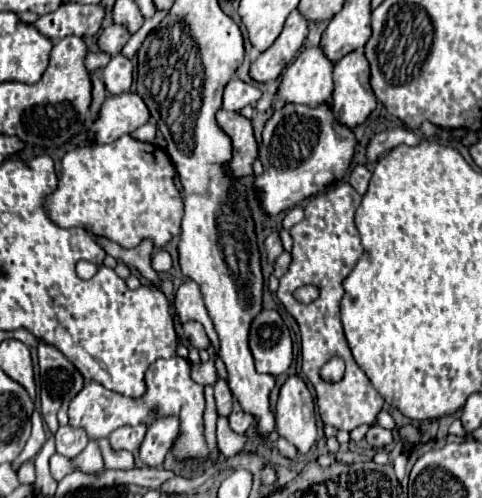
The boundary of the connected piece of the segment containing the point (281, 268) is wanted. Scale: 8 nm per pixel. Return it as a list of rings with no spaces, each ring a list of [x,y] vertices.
[[[282,252],[282,254],[280,254],[280,258],[278,258],[278,260],[276,260],[276,264],[274,264],[274,276],[276,276],[276,278],[282,278],[282,276],[286,274],[286,270],[288,270],[290,262],[292,262],[290,252]]]

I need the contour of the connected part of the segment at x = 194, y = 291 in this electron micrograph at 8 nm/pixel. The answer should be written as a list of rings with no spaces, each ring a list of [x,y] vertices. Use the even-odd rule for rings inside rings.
[[[192,280],[184,282],[178,290],[176,290],[176,312],[180,316],[182,322],[188,322],[188,320],[196,320],[200,322],[204,328],[206,328],[206,334],[210,340],[216,340],[216,330],[214,330],[214,324],[208,316],[208,310],[204,306],[204,300],[202,300],[202,292],[200,292],[200,286]]]

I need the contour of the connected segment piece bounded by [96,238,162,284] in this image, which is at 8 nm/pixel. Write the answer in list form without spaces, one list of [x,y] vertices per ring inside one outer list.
[[[96,238],[96,240],[100,242],[100,246],[104,246],[104,250],[110,256],[114,256],[116,260],[121,260],[126,266],[134,266],[152,284],[162,282],[162,276],[158,272],[154,272],[150,266],[150,256],[152,256],[152,242],[150,240],[144,240],[140,246],[136,246],[132,250],[126,250],[112,240],[104,240],[104,238]]]

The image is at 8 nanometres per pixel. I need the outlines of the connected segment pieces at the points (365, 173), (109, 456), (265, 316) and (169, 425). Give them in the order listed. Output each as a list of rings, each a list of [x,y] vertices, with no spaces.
[[[362,164],[354,166],[352,174],[350,174],[350,184],[352,188],[358,192],[358,194],[364,194],[366,188],[368,188],[368,182],[370,182],[370,170]]]
[[[100,438],[98,440],[102,456],[104,456],[104,464],[106,468],[120,468],[120,470],[128,470],[134,468],[134,456],[128,450],[112,450],[108,438]]]
[[[262,310],[250,324],[248,344],[256,370],[264,374],[284,374],[292,364],[292,338],[276,310]]]
[[[160,418],[146,430],[140,446],[140,460],[148,466],[162,466],[164,458],[178,434],[178,418]]]

